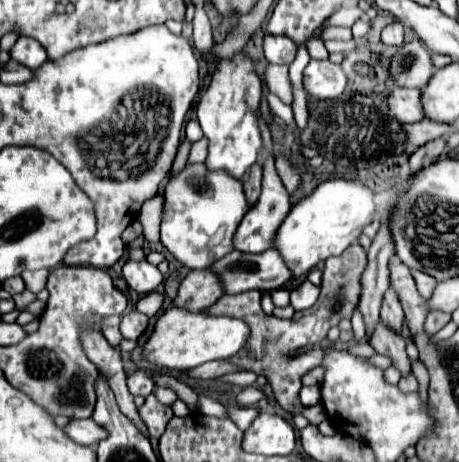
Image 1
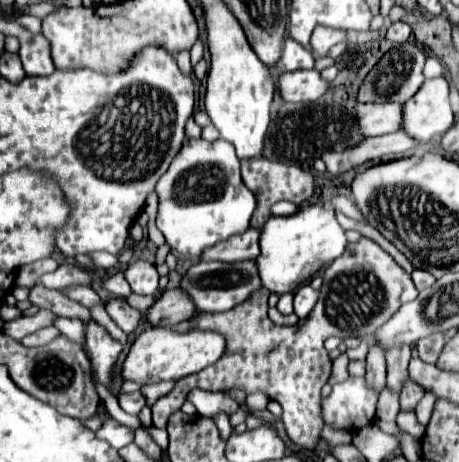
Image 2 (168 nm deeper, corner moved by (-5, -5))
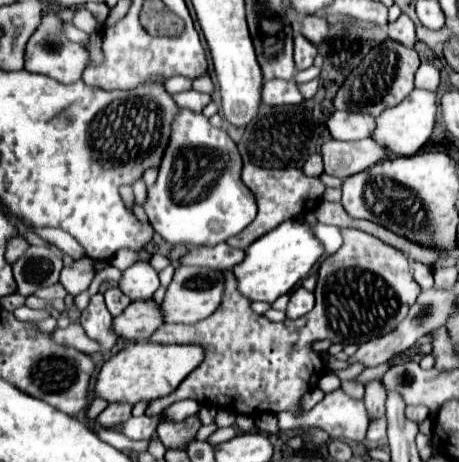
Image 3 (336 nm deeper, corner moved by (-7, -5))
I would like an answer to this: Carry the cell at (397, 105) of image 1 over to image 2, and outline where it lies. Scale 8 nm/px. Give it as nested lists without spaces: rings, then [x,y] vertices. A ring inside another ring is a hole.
[[[366,102],[358,104],[358,124],[364,136],[382,136],[402,128],[400,102]]]

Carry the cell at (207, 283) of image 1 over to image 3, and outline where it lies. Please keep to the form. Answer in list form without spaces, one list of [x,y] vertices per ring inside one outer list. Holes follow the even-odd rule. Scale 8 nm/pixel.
[[[152,300],[132,302],[124,310],[124,314],[118,314],[112,320],[116,336],[120,340],[130,340],[130,342],[140,342],[142,338],[148,338],[160,324],[162,324],[160,306],[154,304]]]

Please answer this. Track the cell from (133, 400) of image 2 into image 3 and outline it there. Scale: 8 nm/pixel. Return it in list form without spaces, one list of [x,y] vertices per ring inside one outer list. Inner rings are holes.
[[[108,404],[106,410],[96,418],[96,424],[100,428],[118,428],[130,418],[132,406],[128,404]]]

